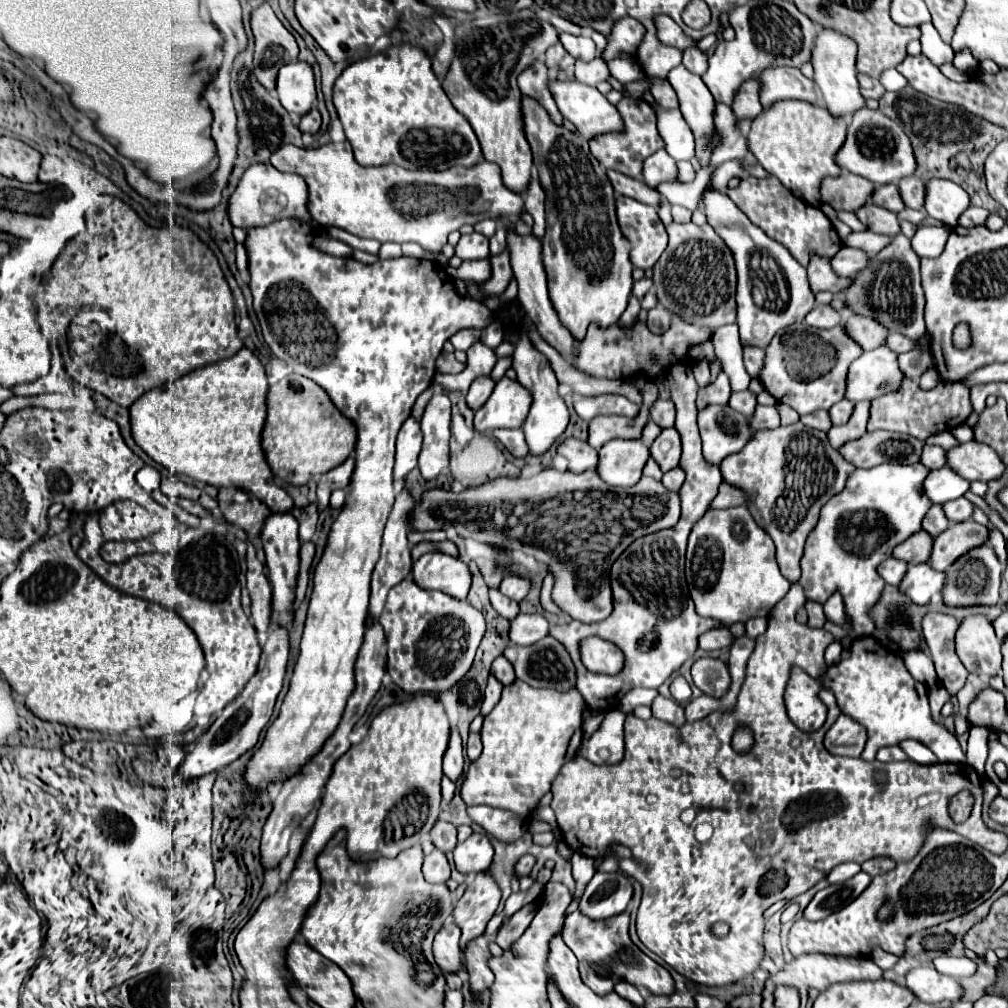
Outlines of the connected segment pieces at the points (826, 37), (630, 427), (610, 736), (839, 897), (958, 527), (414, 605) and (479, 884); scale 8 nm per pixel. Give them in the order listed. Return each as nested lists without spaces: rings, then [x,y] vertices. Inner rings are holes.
[[[819,27],[819,37],[815,41],[815,49],[813,49],[813,67],[815,67],[815,83],[821,89],[825,107],[831,111],[831,115],[835,117],[847,117],[859,109],[865,107],[865,99],[859,93],[859,81],[857,81],[857,69],[855,69],[855,43],[833,31],[833,29],[823,29]]]
[[[645,409],[635,419],[627,419],[621,415],[599,415],[589,423],[587,443],[593,449],[601,449],[611,439],[639,439],[645,423],[647,423]]]
[[[619,709],[607,711],[599,729],[581,743],[579,755],[595,765],[615,765],[625,755],[623,741],[623,721],[625,713]]]
[[[861,871],[859,875],[855,875],[853,879],[849,879],[845,883],[837,883],[837,885],[829,885],[829,887],[821,889],[813,897],[813,901],[807,905],[805,919],[809,919],[809,921],[825,919],[829,913],[839,911],[841,907],[845,907],[847,903],[857,899],[863,893],[863,889],[867,889],[869,883],[871,883],[871,877]]]
[[[975,521],[951,523],[947,531],[935,537],[929,565],[937,571],[945,571],[951,563],[955,563],[955,559],[959,559],[959,555],[965,555],[967,551],[971,551],[971,547],[981,547],[987,541],[989,529],[985,525],[979,525]]]
[[[413,577],[403,579],[399,585],[391,587],[383,613],[379,615],[379,623],[385,629],[385,641],[387,641],[387,673],[391,675],[391,681],[399,685],[403,691],[417,695],[417,693],[445,693],[453,685],[463,679],[463,675],[471,669],[471,663],[475,659],[475,653],[479,649],[479,643],[487,631],[487,623],[483,619],[483,613],[471,603],[459,601],[443,591],[429,591],[421,589]]]
[[[479,873],[469,881],[465,895],[459,899],[453,919],[461,929],[461,947],[479,937],[501,901],[501,889],[491,873]]]

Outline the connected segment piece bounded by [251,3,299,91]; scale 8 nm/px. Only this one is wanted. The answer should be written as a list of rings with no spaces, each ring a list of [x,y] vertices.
[[[267,3],[253,11],[251,29],[255,35],[255,77],[267,91],[275,91],[279,67],[297,59],[299,45]]]

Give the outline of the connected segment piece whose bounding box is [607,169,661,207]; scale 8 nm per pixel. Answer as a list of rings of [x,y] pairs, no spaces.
[[[607,171],[609,179],[611,179],[611,185],[615,189],[615,193],[619,195],[627,195],[627,197],[633,197],[637,199],[639,203],[647,203],[647,205],[653,205],[653,207],[659,207],[661,203],[661,195],[647,187],[643,181],[639,179],[633,179],[633,177],[627,177],[627,175],[621,175],[619,171]]]

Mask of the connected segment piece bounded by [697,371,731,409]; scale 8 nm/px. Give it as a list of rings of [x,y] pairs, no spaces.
[[[721,371],[721,373],[717,375],[717,379],[715,379],[711,385],[699,389],[697,407],[703,409],[703,407],[709,405],[709,403],[727,403],[727,401],[729,401],[729,395],[731,395],[729,377]]]

